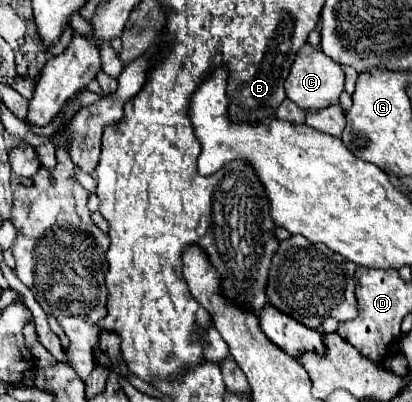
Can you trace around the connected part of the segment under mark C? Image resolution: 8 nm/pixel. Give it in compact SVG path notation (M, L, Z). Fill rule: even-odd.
M306 43L298 51L298 57L296 57L284 85L286 85L286 97L292 99L304 111L322 109L322 107L338 103L338 97L344 91L344 71L338 63L330 61L330 57L326 57L320 47L312 47L310 43Z

